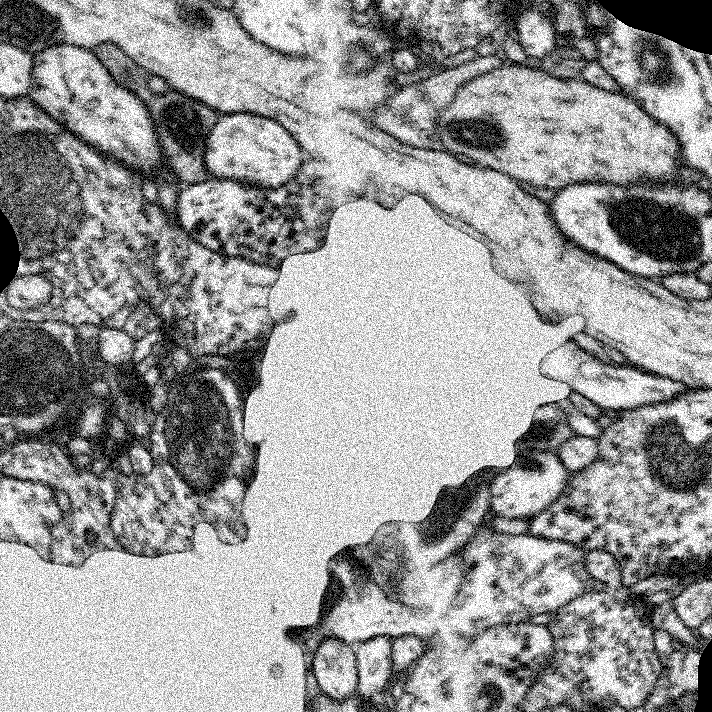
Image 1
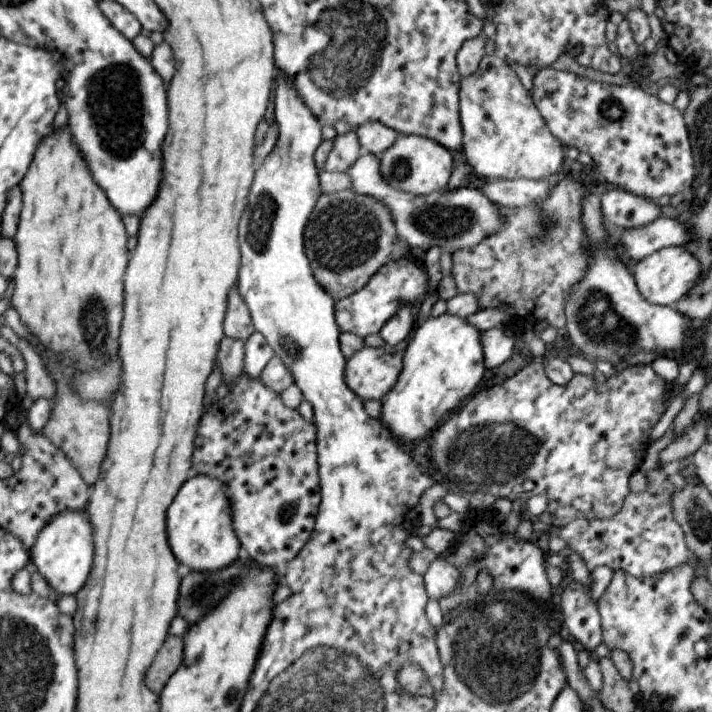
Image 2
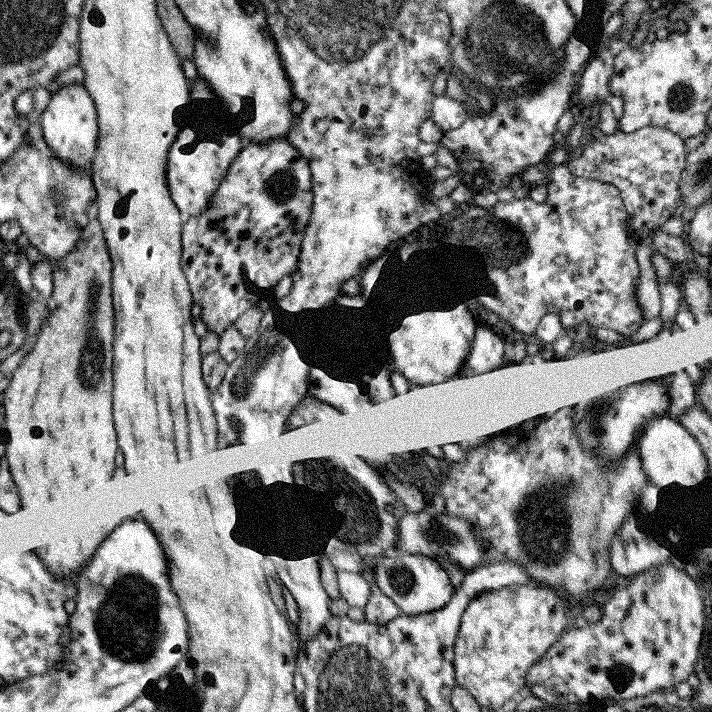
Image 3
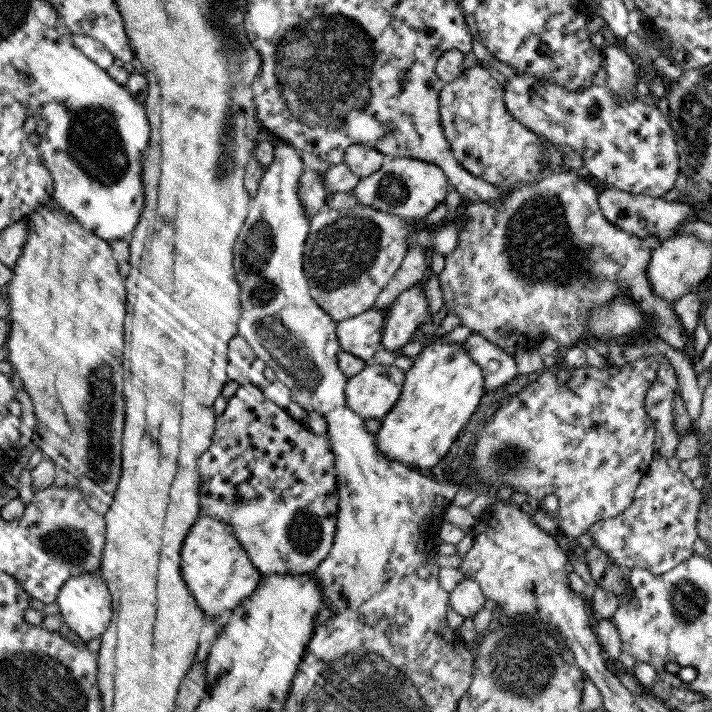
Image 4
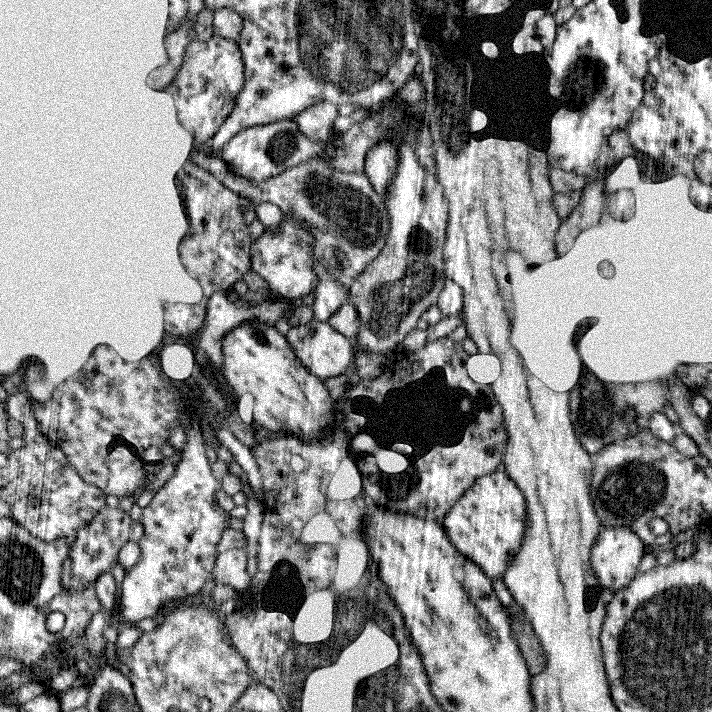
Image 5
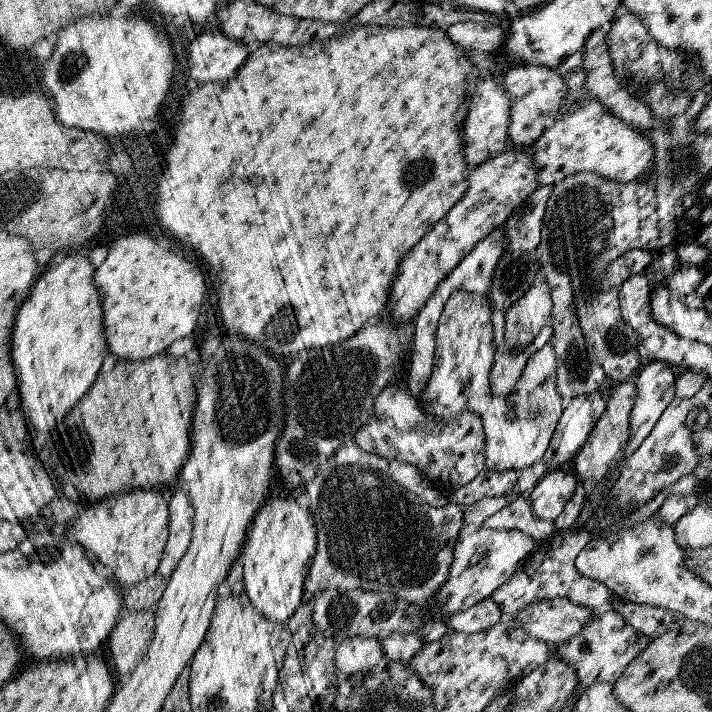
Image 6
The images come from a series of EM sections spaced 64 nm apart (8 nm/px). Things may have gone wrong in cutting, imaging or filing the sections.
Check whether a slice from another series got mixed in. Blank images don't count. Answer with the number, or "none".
6

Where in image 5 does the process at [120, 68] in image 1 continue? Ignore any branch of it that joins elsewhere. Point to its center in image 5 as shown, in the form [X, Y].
[532, 650]

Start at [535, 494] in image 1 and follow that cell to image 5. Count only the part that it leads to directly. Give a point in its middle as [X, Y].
[257, 154]

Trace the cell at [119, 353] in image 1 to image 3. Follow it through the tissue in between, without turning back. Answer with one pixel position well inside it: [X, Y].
[448, 113]

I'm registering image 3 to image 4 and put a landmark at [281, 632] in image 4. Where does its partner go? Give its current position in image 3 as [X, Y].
[265, 92]

